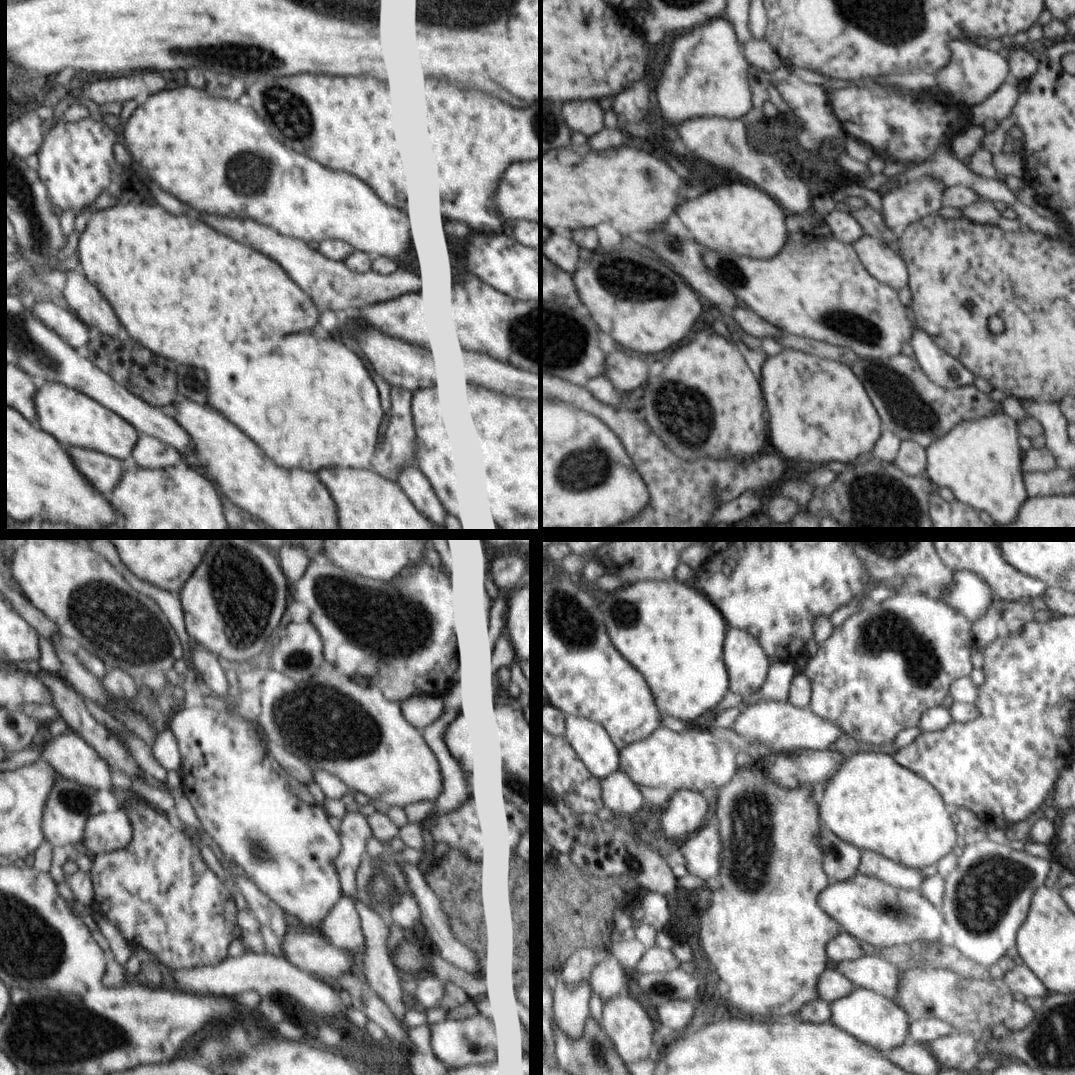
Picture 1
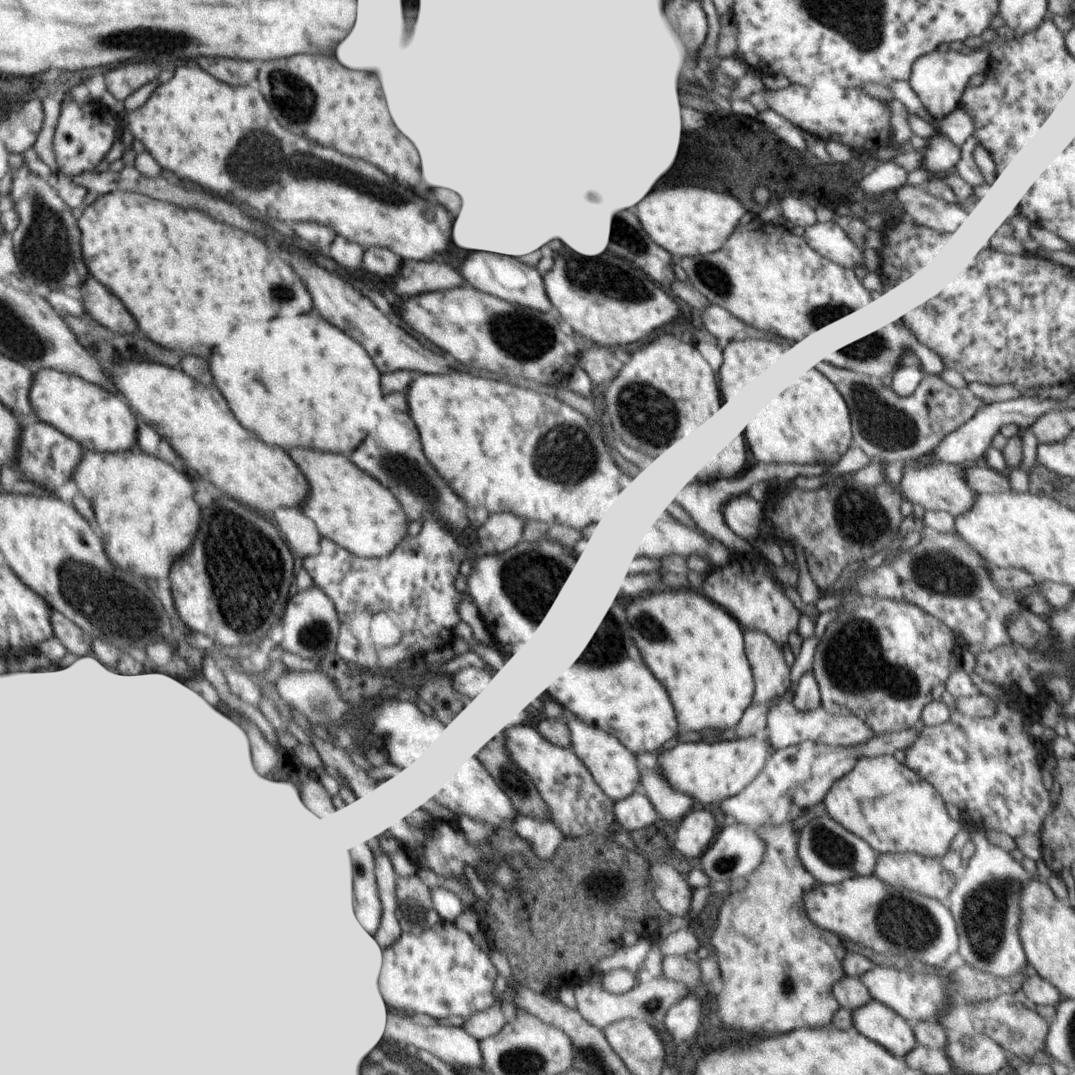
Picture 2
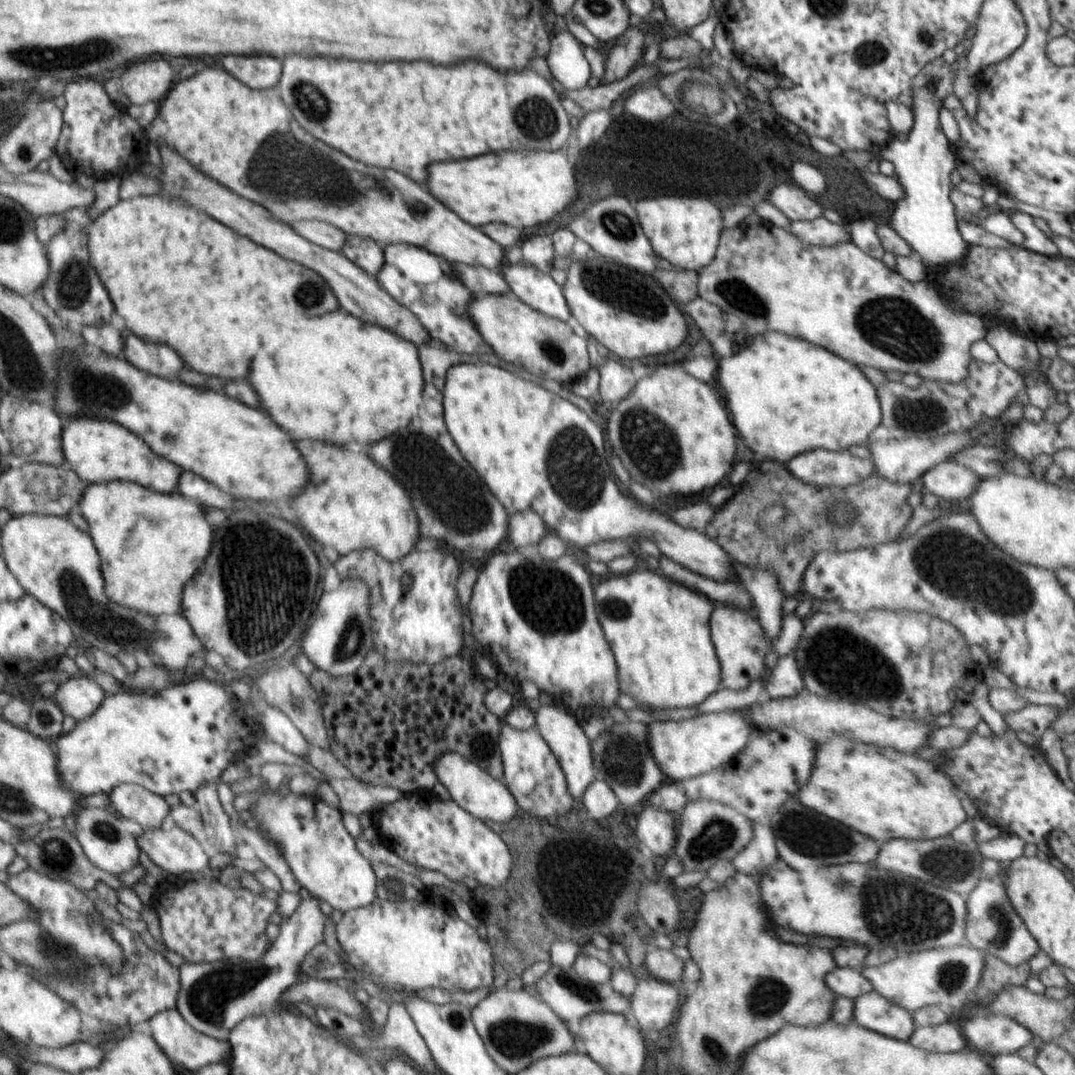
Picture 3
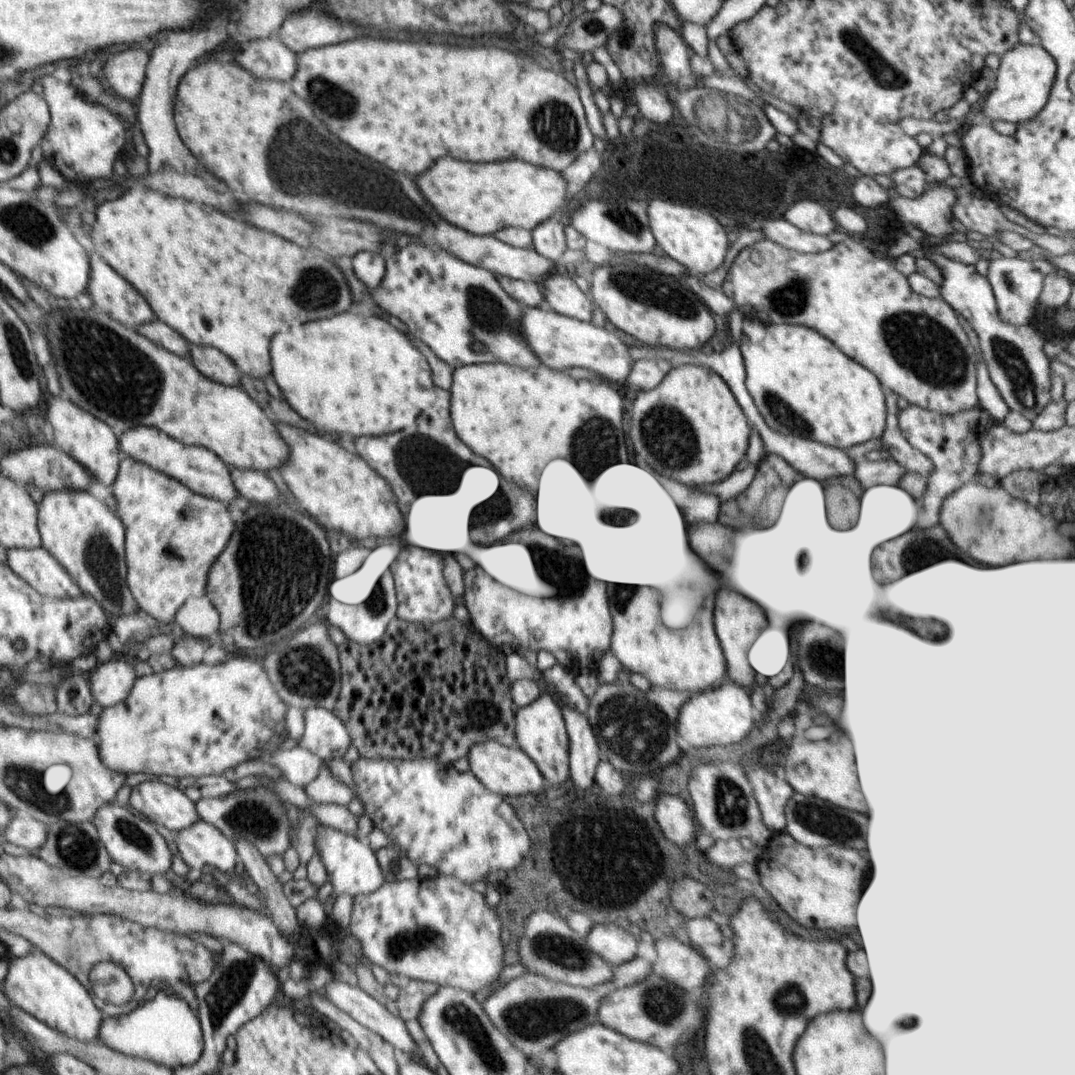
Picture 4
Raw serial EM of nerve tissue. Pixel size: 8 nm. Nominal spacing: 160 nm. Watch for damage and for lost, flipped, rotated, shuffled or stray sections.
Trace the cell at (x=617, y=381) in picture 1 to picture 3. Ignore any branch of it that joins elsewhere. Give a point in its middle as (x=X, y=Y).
(x=615, y=381)

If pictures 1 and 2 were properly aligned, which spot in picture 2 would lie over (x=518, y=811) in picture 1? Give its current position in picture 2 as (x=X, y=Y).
(x=531, y=827)

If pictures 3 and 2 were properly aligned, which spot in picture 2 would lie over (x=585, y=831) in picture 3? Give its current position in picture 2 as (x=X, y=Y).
(x=621, y=843)

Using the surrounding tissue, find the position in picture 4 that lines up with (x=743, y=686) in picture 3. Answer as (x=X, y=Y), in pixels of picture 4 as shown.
(x=739, y=675)

